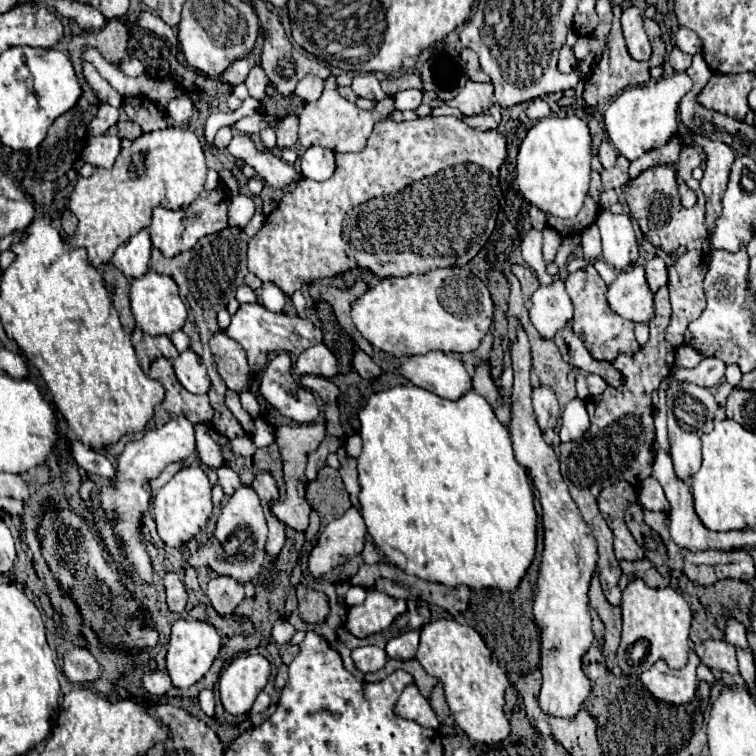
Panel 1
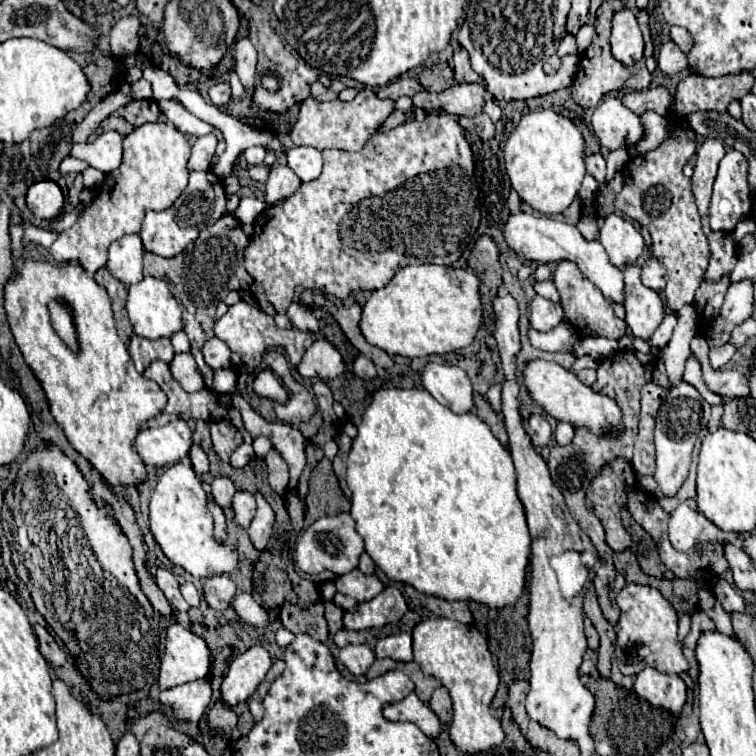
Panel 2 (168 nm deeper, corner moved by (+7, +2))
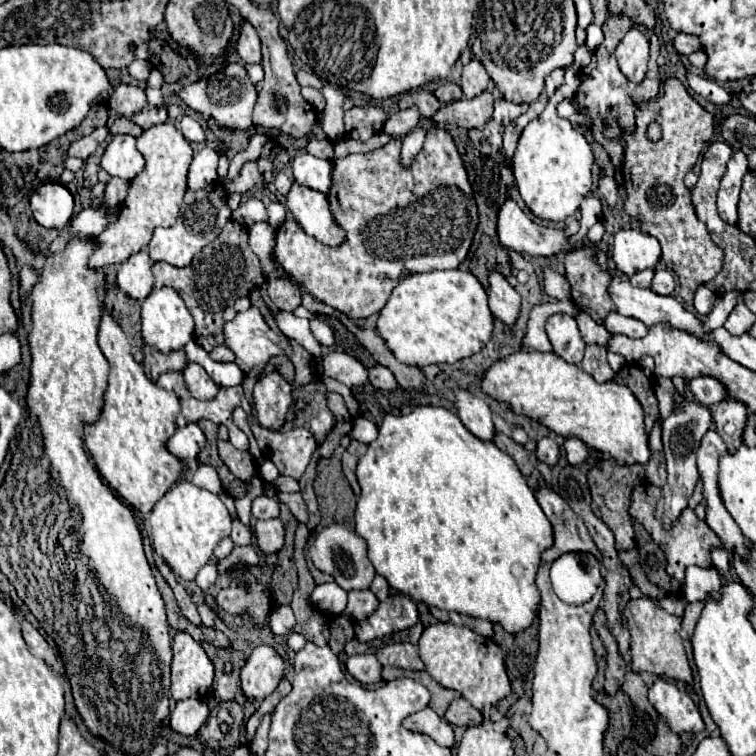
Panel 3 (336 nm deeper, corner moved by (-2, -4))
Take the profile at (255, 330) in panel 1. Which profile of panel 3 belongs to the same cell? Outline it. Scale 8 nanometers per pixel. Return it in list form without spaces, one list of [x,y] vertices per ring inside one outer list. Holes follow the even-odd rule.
[[[251,306],[249,310],[245,310],[245,312],[239,312],[231,322],[227,322],[225,324],[225,346],[229,346],[231,350],[233,350],[233,354],[235,354],[235,364],[245,372],[245,376],[249,376],[249,378],[259,378],[261,374],[263,374],[263,370],[265,370],[265,364],[269,362],[269,358],[271,356],[277,356],[277,354],[285,354],[291,362],[293,362],[293,366],[295,368],[295,378],[299,376],[301,380],[303,380],[303,385],[313,381],[316,379],[317,374],[310,374],[311,368],[315,368],[315,373],[317,372],[317,362],[311,354],[301,346],[301,344],[297,344],[295,340],[287,340],[283,334],[277,334],[277,332],[273,332],[269,326],[267,326],[267,322],[263,320],[263,316],[261,316],[261,312],[255,308],[255,306]]]

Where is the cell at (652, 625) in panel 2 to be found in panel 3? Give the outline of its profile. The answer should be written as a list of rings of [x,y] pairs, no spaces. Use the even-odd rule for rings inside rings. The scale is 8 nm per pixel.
[[[639,598],[639,600],[629,600],[623,616],[627,620],[627,628],[631,632],[631,658],[633,658],[633,670],[635,672],[649,672],[649,674],[659,674],[659,676],[669,676],[673,680],[681,680],[691,684],[693,682],[693,672],[685,656],[683,640],[679,636],[681,620],[673,614],[667,614],[665,610],[657,608],[651,598]]]

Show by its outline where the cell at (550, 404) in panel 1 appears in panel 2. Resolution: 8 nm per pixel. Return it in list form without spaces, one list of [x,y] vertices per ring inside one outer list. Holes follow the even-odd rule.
[[[532,414],[532,416],[528,418],[528,436],[532,438],[532,444],[534,444],[534,446],[546,446],[546,444],[550,442],[552,428],[550,428],[550,424],[546,422],[544,416]]]

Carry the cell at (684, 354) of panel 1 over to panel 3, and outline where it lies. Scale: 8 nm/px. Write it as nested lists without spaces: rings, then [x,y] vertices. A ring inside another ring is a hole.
[[[723,400],[711,408],[717,434],[725,440],[733,454],[743,444],[743,430],[747,422],[747,408],[737,400]]]

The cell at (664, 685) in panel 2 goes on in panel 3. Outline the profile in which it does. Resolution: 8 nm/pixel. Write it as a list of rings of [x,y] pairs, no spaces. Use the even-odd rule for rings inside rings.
[[[655,680],[649,688],[649,702],[665,718],[671,732],[701,732],[705,728],[695,702],[667,680]]]

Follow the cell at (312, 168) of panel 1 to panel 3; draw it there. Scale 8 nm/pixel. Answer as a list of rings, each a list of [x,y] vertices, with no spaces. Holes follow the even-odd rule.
[[[303,152],[293,158],[291,170],[297,184],[307,186],[311,190],[319,190],[323,194],[329,192],[331,188],[331,162],[329,160]]]

